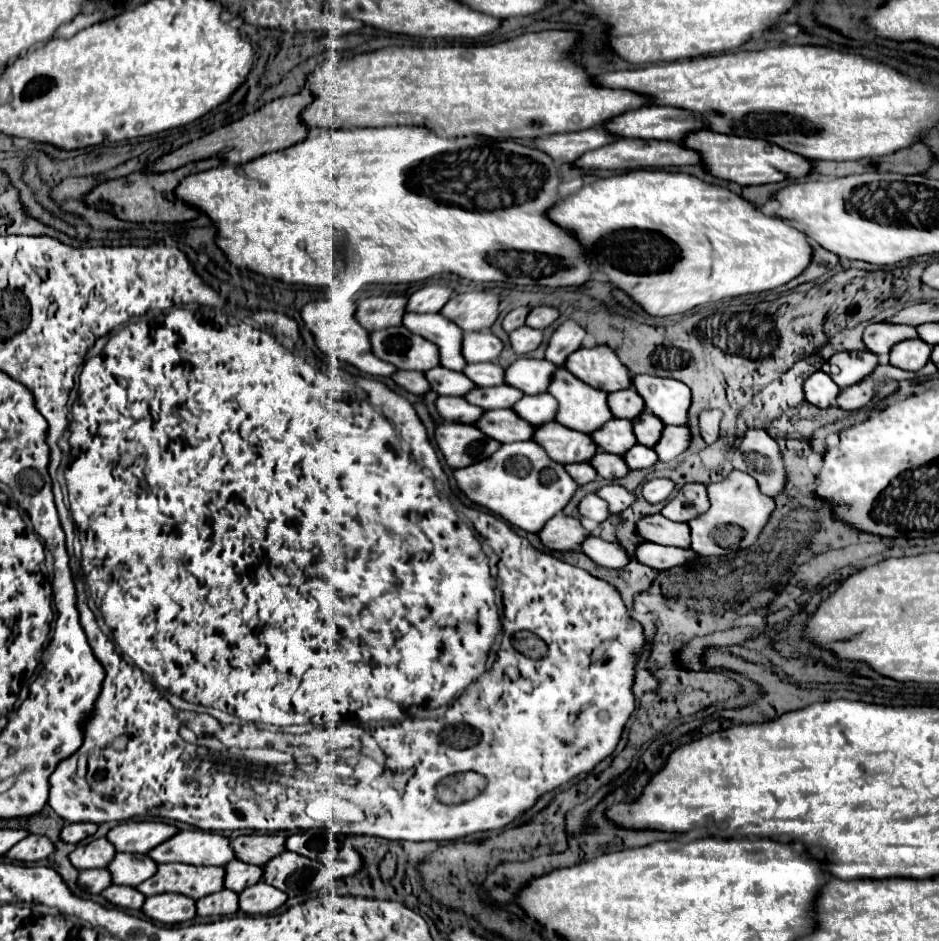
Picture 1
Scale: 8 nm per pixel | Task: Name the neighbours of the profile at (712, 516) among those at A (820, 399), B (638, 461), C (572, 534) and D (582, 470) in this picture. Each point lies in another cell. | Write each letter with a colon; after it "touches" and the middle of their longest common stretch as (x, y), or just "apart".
A: apart
B: apart
C: apart
D: apart

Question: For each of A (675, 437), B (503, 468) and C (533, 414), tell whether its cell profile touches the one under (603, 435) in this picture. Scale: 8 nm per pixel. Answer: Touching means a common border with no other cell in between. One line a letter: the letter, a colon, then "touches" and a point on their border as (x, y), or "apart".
A: apart
B: apart
C: apart

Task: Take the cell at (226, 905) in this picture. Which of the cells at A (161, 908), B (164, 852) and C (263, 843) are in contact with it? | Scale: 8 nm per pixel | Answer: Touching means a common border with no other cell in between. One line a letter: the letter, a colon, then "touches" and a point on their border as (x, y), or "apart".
A: touches (196, 908)
B: apart
C: apart

